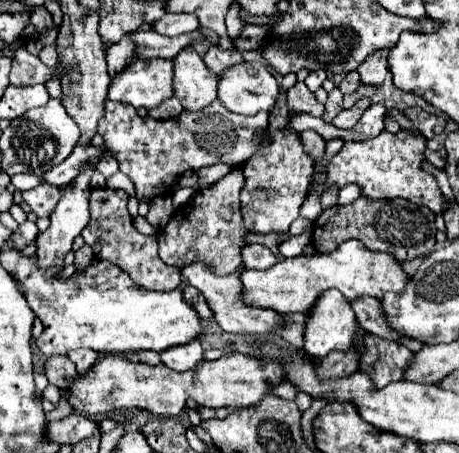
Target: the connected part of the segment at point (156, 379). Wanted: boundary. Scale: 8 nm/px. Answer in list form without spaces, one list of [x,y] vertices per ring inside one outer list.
[[[232,353],[216,361],[202,361],[190,371],[170,371],[168,367],[132,363],[122,355],[106,355],[98,361],[86,375],[78,375],[76,381],[68,387],[74,411],[98,415],[122,409],[146,409],[160,417],[176,417],[188,403],[194,399],[206,407],[254,407],[268,395],[276,385],[284,383],[282,367],[278,363],[262,363],[260,359],[244,353]]]

